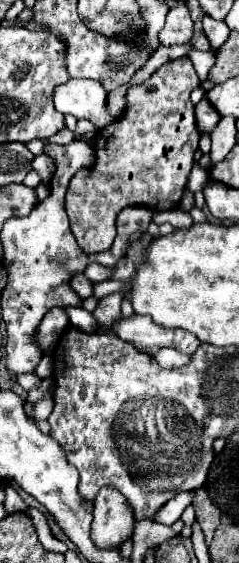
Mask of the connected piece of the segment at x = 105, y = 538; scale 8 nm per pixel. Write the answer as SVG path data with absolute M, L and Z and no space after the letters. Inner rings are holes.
M103 487L95 497L91 537L97 547L119 547L133 535L135 517L127 499L113 487Z

